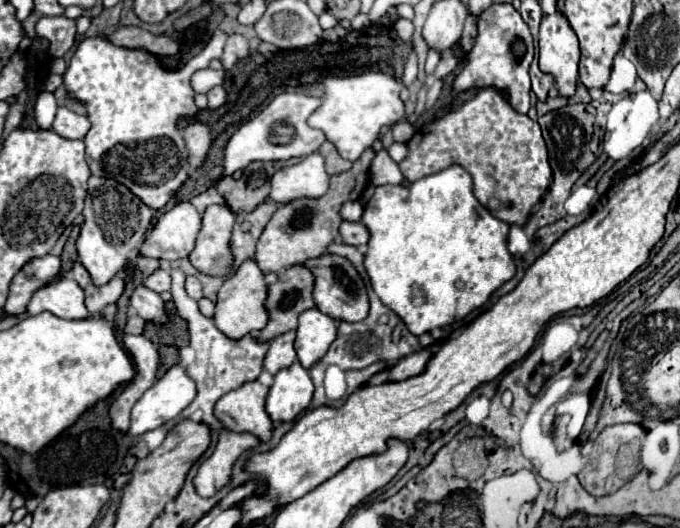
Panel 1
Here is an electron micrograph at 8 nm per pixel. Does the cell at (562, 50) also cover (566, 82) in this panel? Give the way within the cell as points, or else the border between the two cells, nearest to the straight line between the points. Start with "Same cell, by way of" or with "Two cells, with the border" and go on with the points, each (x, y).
Same cell, by way of (564, 66)

